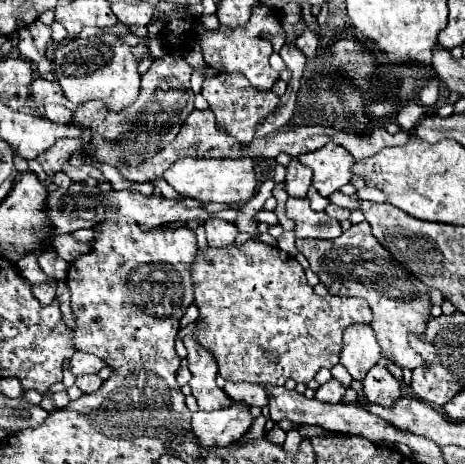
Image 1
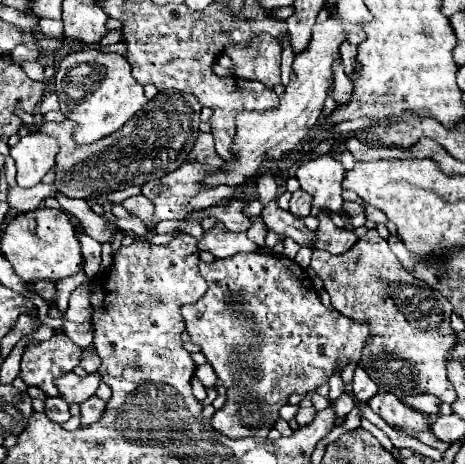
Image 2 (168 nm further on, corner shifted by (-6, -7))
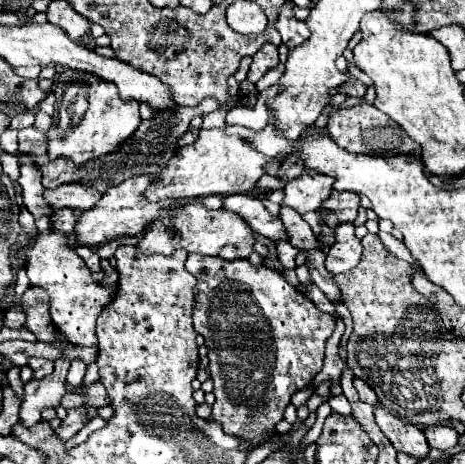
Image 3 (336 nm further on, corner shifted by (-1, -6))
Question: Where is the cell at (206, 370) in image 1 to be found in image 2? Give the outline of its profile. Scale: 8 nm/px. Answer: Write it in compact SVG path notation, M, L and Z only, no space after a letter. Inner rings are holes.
M210 364L198 366L196 376L198 376L198 380L200 380L200 382L202 382L206 388L216 386L216 382L218 382L218 378L216 378L216 374L214 374L214 370L212 370L212 366L210 366Z

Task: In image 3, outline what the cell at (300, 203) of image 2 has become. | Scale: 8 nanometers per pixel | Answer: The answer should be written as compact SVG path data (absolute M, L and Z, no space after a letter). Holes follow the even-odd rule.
M281 205L281 213L279 213L287 233L289 233L289 241L293 247L305 251L307 247L317 247L317 239L313 229L309 227L309 223L289 205Z

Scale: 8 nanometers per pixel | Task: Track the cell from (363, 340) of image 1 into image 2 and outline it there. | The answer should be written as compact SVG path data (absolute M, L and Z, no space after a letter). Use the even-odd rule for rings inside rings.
M356 368L356 372L354 372L354 380L352 380L352 386L354 386L354 394L356 394L356 398L358 400L362 400L362 402L368 402L372 396L376 396L376 392L378 392L378 386L374 384L374 380L366 374L366 370L364 368Z

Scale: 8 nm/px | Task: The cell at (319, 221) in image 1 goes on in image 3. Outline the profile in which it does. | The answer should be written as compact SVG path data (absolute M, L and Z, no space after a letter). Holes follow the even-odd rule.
M341 223L333 227L335 243L329 247L325 267L331 273L347 273L361 259L361 241L355 235L355 227L351 223Z

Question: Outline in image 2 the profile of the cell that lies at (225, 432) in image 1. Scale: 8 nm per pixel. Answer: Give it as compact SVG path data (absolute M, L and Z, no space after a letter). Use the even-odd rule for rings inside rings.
M250 252L214 260L210 264L200 262L198 266L200 274L208 282L208 292L192 306L184 306L182 316L192 342L202 348L202 354L208 358L208 364L226 388L226 404L212 416L210 422L216 432L228 438L266 438L278 422L280 408L288 402L290 394L308 394L326 384L334 374L336 360L342 362L342 368L352 360L360 362L362 348L368 340L372 340L368 324L360 324L340 312L330 312L320 302L306 270L286 256Z

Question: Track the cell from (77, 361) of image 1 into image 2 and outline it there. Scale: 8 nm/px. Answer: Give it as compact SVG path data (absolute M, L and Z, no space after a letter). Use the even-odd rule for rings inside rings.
M70 372L70 374L58 376L56 380L58 380L56 388L66 404L82 404L96 392L100 384L100 374L88 374L80 378L74 372Z

